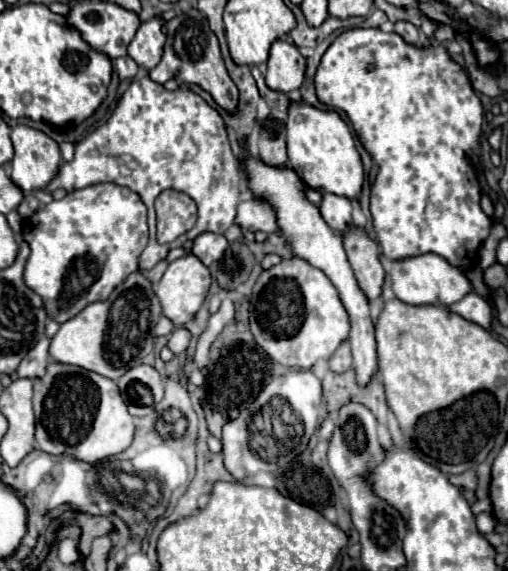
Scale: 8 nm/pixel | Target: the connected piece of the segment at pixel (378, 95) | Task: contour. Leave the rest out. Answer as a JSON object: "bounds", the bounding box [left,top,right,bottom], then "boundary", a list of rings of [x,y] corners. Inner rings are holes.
{"bounds":[315,28,491,270],"boundary":[[[351,28],[341,32],[331,46],[327,48],[327,52],[323,54],[319,68],[315,72],[315,88],[317,88],[317,98],[325,104],[325,106],[333,106],[339,110],[345,110],[347,118],[351,120],[355,134],[359,136],[361,144],[365,146],[365,150],[371,154],[371,158],[377,162],[379,172],[375,176],[375,182],[371,186],[371,196],[369,196],[369,210],[371,210],[371,218],[373,218],[373,228],[375,228],[375,238],[377,244],[381,248],[381,254],[389,260],[395,258],[409,258],[415,254],[427,254],[427,252],[435,252],[439,256],[443,256],[447,262],[451,262],[451,266],[467,270],[477,262],[479,256],[479,246],[481,242],[489,236],[489,228],[491,228],[491,218],[481,210],[479,206],[479,198],[481,198],[481,188],[475,176],[475,170],[469,164],[469,154],[475,152],[479,148],[479,138],[481,138],[481,122],[483,122],[483,108],[479,98],[475,96],[469,78],[465,76],[465,72],[459,68],[459,64],[455,64],[447,50],[443,46],[429,46],[429,48],[417,48],[407,44],[403,38],[399,38],[399,34],[391,32],[381,32],[379,28]]]}

